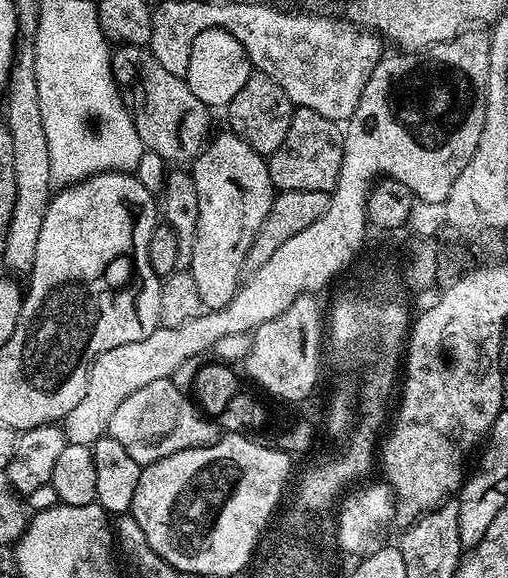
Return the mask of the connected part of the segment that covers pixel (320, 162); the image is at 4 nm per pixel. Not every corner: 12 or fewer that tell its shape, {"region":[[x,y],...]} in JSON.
{"region":[[297,108],[267,160],[274,189],[332,193],[342,129]]}

